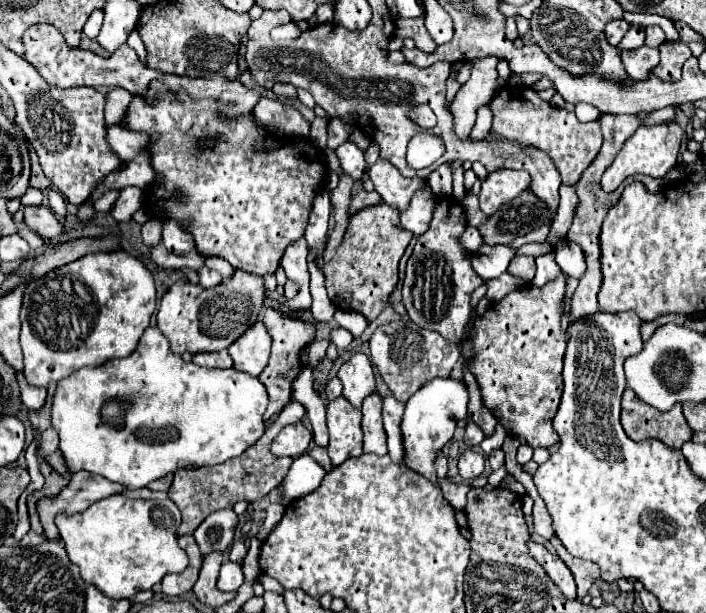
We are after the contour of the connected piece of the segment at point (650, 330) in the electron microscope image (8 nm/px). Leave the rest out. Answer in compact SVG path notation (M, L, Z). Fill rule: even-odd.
M664 314L664 316L658 316L656 320L644 322L644 324L642 324L642 340L646 342L646 340L648 340L648 338L654 334L654 330L656 330L656 328L660 328L662 324L672 322L672 320L680 320L680 324L684 324L686 316L684 316L684 314Z

